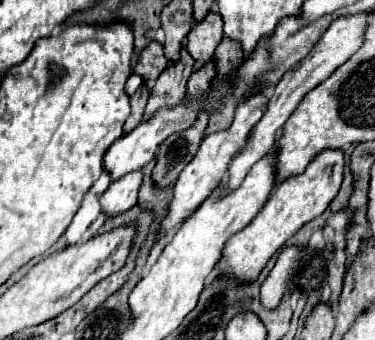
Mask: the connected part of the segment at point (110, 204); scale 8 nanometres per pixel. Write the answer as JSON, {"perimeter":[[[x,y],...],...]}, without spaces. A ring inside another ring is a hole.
{"perimeter":[[[138,169],[134,173],[126,173],[124,177],[112,181],[112,185],[100,197],[102,211],[106,211],[112,217],[112,215],[118,215],[118,213],[130,209],[138,201],[138,191],[140,191],[142,179],[144,179],[144,173],[142,173],[142,169]]]}

